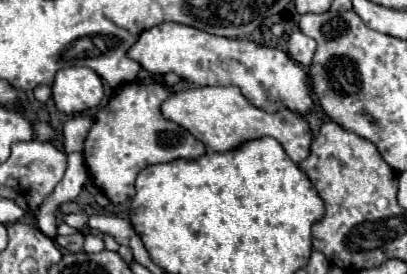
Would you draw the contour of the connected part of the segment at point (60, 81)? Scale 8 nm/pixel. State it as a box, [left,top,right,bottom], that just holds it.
[51,68,105,114]

